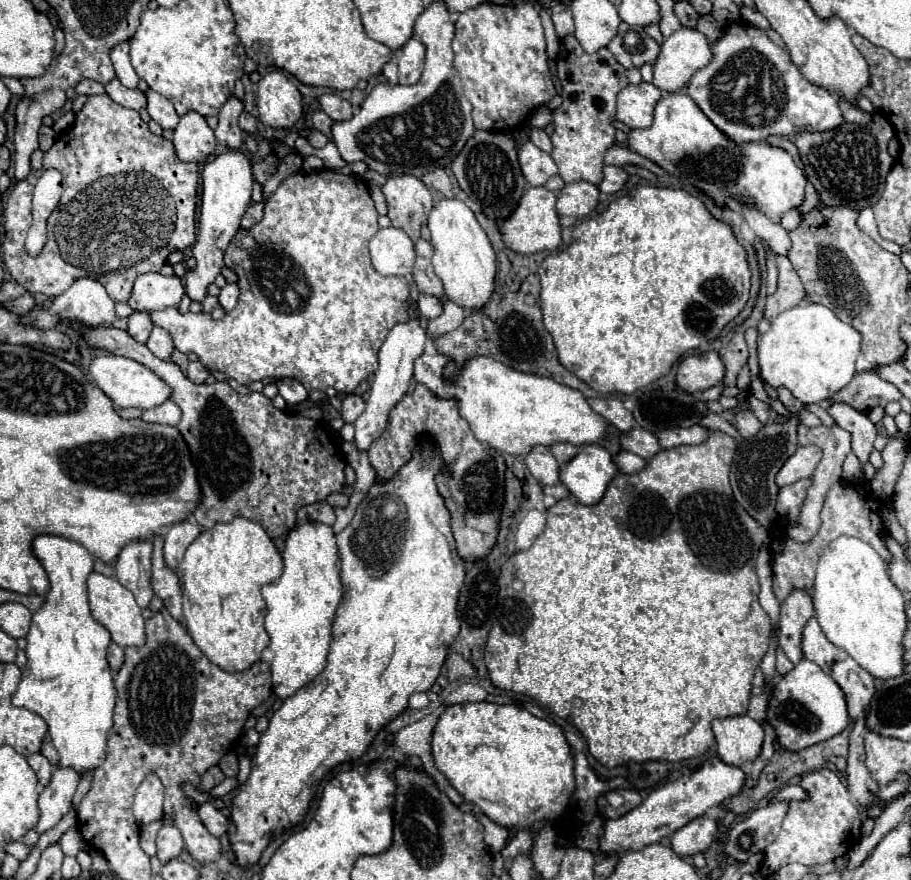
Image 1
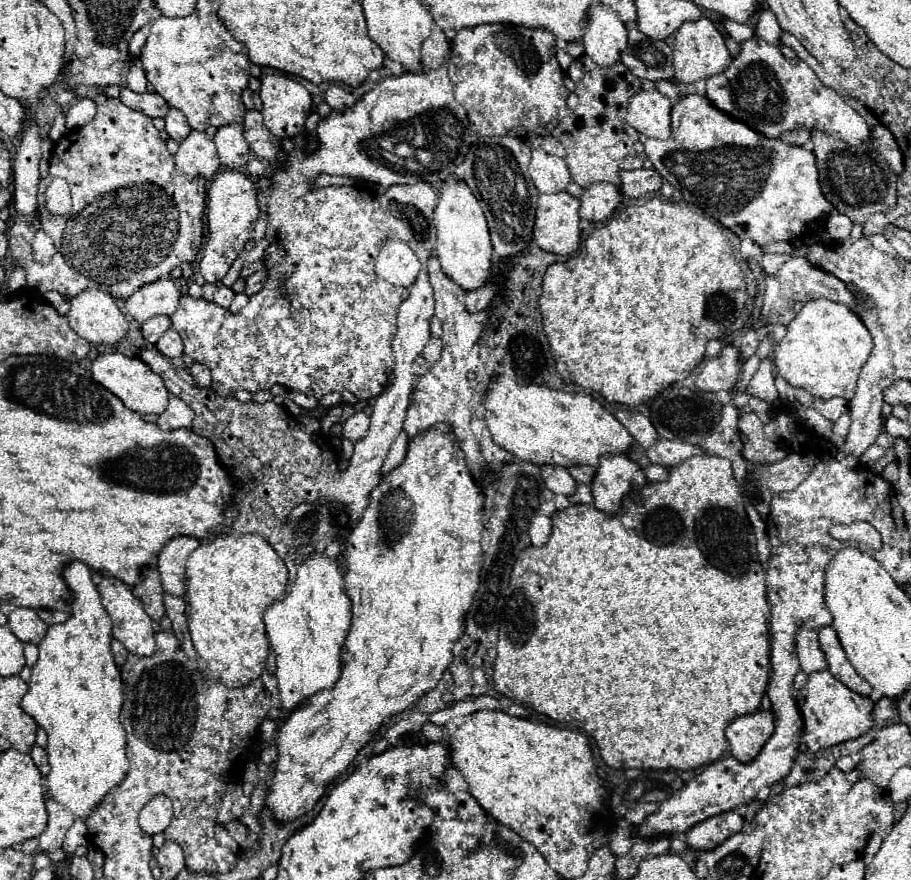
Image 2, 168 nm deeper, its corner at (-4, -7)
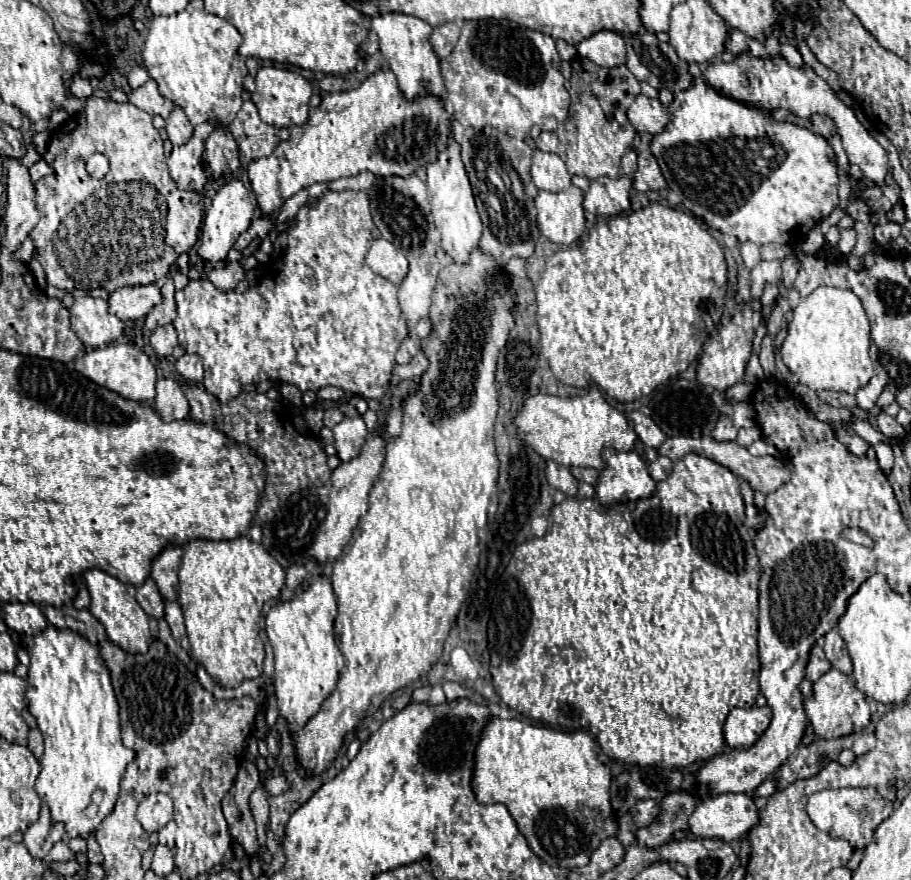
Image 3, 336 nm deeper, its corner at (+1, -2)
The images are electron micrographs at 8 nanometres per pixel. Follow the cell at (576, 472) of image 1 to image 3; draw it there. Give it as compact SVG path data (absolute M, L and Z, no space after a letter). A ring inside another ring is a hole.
M606 448L602 452L606 468L594 486L602 504L650 498L656 490L656 480L650 478L646 462L636 452L618 452Z

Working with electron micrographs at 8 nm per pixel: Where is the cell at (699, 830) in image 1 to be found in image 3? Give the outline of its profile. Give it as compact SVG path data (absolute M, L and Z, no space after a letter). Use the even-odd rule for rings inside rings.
M712 794L702 800L694 814L690 816L690 830L700 838L718 838L724 842L734 842L744 838L760 822L760 812L754 796L750 794Z

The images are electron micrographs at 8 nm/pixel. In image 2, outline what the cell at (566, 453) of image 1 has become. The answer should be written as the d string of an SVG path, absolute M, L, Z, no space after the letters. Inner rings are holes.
M573 463L571 467L567 467L567 471L569 471L569 475L571 475L575 481L579 481L579 483L589 483L591 477L593 477L593 473L595 473L595 467L591 467L591 465L587 465L587 463Z

